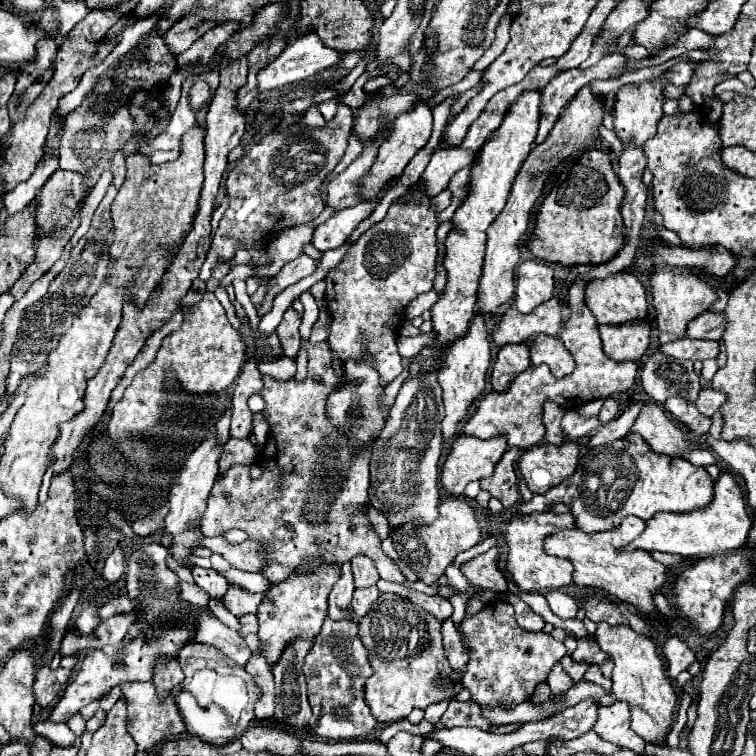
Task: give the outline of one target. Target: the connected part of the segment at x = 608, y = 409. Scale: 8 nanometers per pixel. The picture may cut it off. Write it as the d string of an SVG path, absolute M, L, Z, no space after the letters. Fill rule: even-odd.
M606 398L604 400L604 406L600 410L600 422L602 424L608 424L610 420L614 420L620 412L620 402L616 398Z

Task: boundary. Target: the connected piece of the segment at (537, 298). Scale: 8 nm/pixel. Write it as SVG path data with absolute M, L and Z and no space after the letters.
M528 260L518 266L514 306L522 314L530 314L538 304L550 300L552 290L554 290L554 270L548 264Z

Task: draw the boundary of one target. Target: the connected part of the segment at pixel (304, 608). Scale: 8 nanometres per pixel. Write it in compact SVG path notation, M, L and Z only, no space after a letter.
M322 562L314 572L310 574L294 574L288 580L272 586L260 606L258 606L258 638L260 646L258 652L268 660L268 666L278 664L284 648L288 644L294 644L296 640L312 640L328 614L328 592L332 584L338 580L340 568L334 562Z

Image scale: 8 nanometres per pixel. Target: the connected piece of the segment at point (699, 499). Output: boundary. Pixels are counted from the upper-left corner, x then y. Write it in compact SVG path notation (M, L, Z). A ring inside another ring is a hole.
M630 432L628 436L624 436L612 444L598 446L598 448L590 450L588 454L584 454L580 458L576 472L568 480L564 480L556 488L550 488L542 496L534 494L532 500L522 502L516 508L516 514L524 516L524 514L534 514L534 512L544 512L550 502L564 502L572 508L572 514L576 516L580 530L586 534L596 534L596 532L606 532L606 530L618 528L626 516L638 516L642 520L650 520L658 512L684 514L684 512L700 510L700 508L704 508L704 504L708 504L708 500L712 500L712 488L714 488L714 482L712 482L710 474L706 472L706 468L692 466L690 462L686 462L682 458L656 454L648 448L648 444L638 434Z

